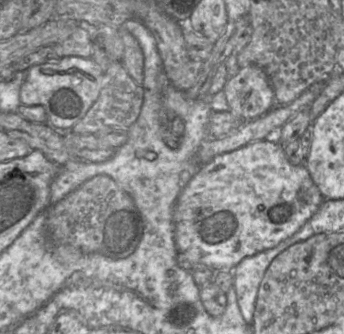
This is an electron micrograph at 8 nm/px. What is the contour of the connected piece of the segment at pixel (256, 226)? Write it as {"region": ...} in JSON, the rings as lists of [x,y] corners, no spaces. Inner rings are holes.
{"region":[[[274,135],[219,154],[200,167],[181,191],[174,208],[175,243],[178,252],[182,252],[192,264],[205,264],[214,272],[233,271],[245,257],[273,248],[296,233],[323,200],[305,164],[291,164],[284,145]]]}

